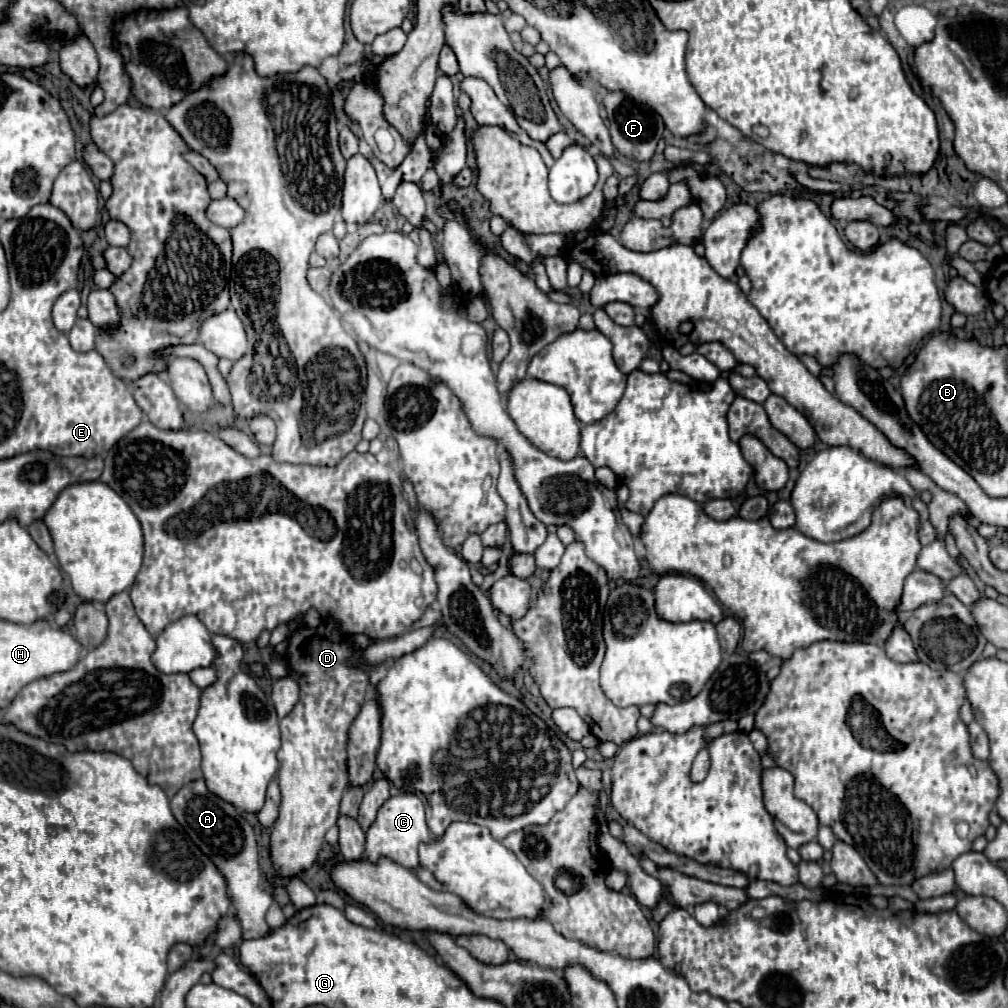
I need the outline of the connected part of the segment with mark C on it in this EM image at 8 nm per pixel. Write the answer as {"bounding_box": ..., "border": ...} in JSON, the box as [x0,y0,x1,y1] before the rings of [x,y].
{"bounding_box":[366,792,430,870],"border":[[[404,792],[390,796],[386,804],[378,810],[376,820],[370,824],[366,832],[366,858],[370,862],[376,862],[378,858],[390,858],[408,870],[418,868],[418,844],[430,840],[430,830],[426,826],[426,816],[424,816],[424,804],[416,794]]]}

